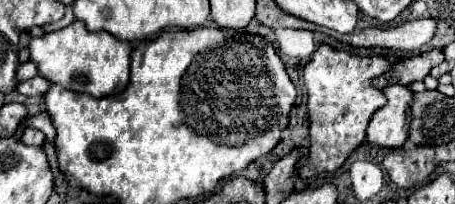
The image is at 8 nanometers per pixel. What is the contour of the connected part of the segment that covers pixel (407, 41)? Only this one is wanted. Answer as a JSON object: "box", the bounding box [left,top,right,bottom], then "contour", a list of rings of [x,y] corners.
{"box":[334,19,436,51],"contour":[[[416,19],[416,21],[406,21],[404,25],[398,27],[388,27],[388,29],[368,27],[348,35],[334,33],[334,37],[352,47],[386,47],[398,51],[416,51],[432,39],[434,31],[436,23],[432,19]]]}

